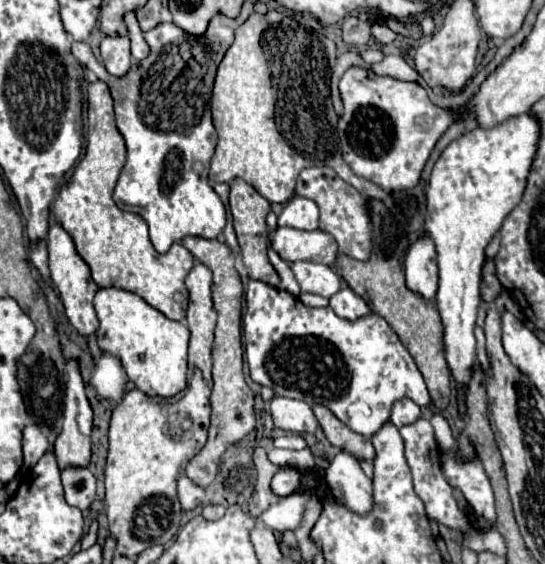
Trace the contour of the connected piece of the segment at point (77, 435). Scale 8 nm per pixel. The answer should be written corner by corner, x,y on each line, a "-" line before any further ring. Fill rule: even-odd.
75,360
66,362
66,369
69,372
69,382
65,387
62,410
61,434
55,440
55,458
61,470
69,466
89,466
91,460
91,422
93,422
93,410
89,406
89,400
85,396
85,386
79,374
79,364

